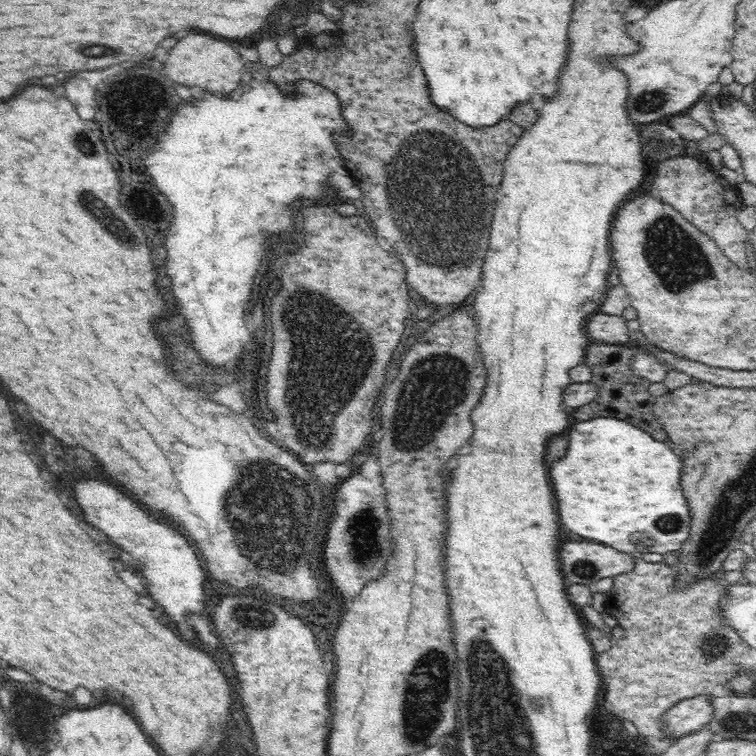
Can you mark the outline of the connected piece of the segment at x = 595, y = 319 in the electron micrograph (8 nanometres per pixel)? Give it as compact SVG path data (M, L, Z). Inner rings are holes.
M600 312L594 313L585 324L590 341L601 340L610 345L628 342L630 331L626 329L626 320L621 315L612 316Z

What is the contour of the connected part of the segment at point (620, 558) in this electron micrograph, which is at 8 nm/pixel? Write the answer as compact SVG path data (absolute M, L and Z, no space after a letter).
M568 542L560 548L561 571L569 584L593 587L601 578L610 578L633 569L633 555L590 542Z

